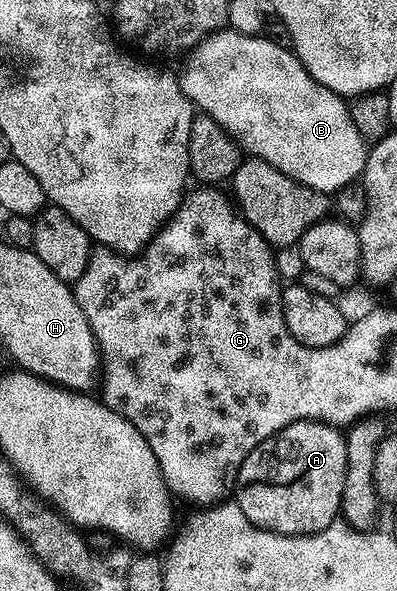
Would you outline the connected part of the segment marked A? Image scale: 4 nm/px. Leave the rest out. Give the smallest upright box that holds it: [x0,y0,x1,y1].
[234,419,345,535]

